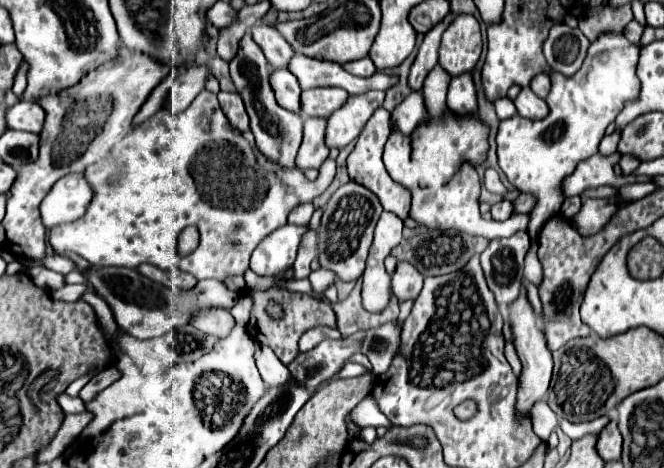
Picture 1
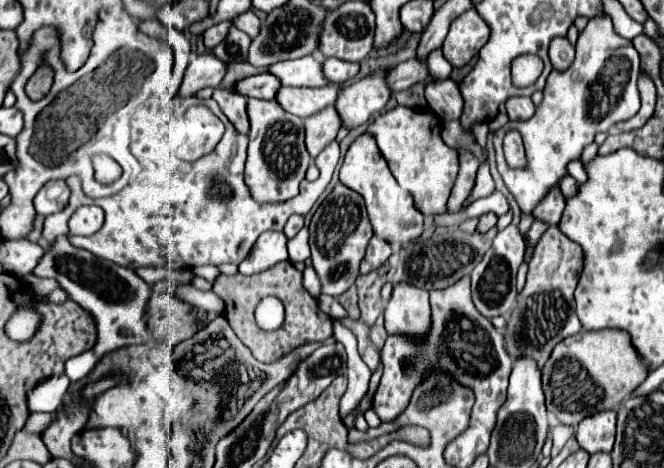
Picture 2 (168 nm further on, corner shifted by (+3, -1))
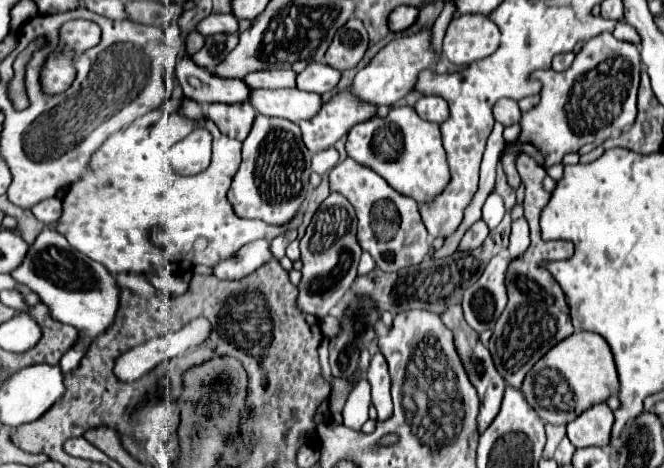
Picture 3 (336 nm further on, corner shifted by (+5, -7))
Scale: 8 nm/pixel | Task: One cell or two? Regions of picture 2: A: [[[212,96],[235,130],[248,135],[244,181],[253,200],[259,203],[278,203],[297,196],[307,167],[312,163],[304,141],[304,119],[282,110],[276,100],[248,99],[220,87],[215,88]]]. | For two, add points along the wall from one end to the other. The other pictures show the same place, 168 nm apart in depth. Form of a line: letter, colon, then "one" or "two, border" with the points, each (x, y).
A: two, border (248, 99), (246, 101), (246, 112), (249, 120), (248, 134)

